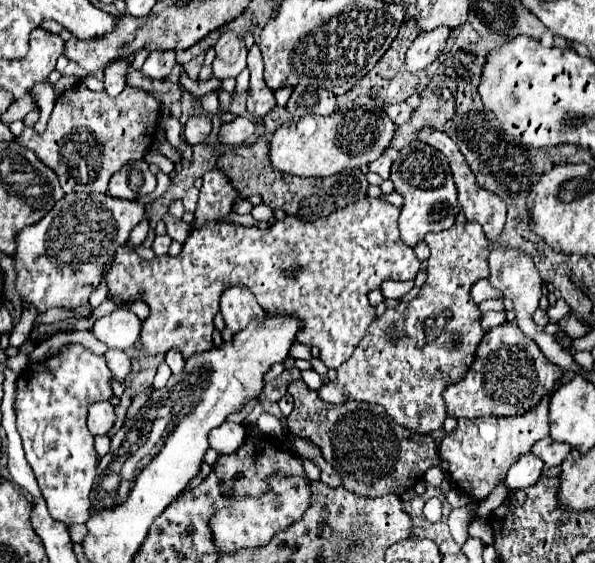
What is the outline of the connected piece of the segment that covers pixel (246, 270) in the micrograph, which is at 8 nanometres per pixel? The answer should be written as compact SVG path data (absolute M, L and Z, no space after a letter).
M211 170L203 176L203 188L195 210L197 228L185 240L183 250L177 258L161 256L143 260L127 246L121 246L117 250L115 262L107 276L109 298L119 296L123 300L129 300L131 296L143 294L141 300L145 300L151 308L151 316L141 326L139 350L143 350L145 354L165 356L165 352L175 346L183 354L183 358L189 358L195 352L211 348L211 334L215 328L213 316L219 312L219 296L229 286L245 284L257 296L257 302L263 306L263 310L271 314L295 314L303 318L305 328L299 332L297 342L317 348L327 368L339 368L353 354L367 326L375 318L375 308L367 302L367 292L379 288L379 284L387 278L413 280L419 272L419 260L413 248L405 246L399 238L399 208L383 202L381 198L367 196L351 206L335 210L327 218L314 221L285 216L281 222L275 222L269 228L217 222L217 218L231 212L235 200L239 200L239 194L231 188L227 176L221 170Z

